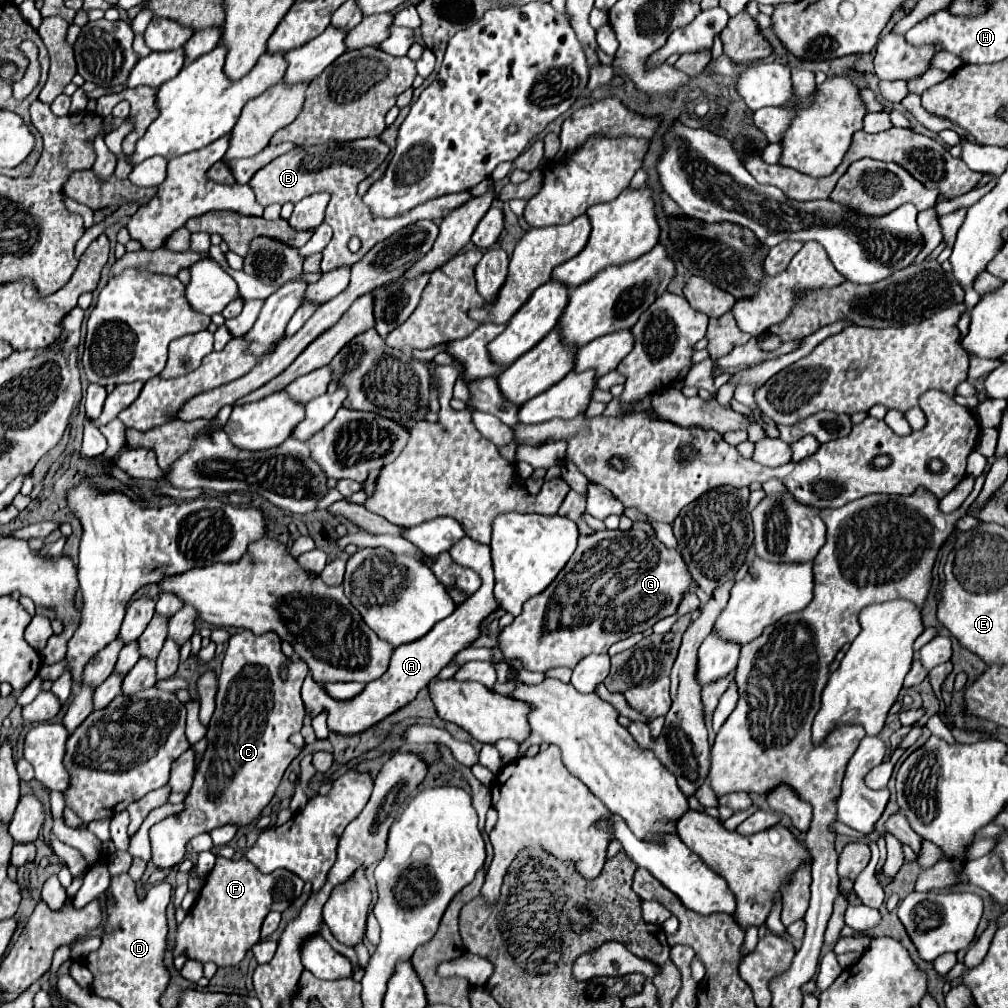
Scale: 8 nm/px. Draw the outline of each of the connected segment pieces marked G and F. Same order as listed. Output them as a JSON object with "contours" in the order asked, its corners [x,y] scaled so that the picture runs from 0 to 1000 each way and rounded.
{"contours":[[[[590,527],[588,531],[576,531],[574,541],[551,576],[535,590],[521,596],[517,610],[495,628],[493,644],[499,648],[499,656],[487,658],[493,666],[493,676],[503,678],[513,672],[513,666],[505,660],[507,654],[515,654],[523,666],[545,666],[549,662],[570,662],[578,652],[586,648],[602,648],[602,644],[622,634],[624,630],[638,628],[648,618],[664,612],[672,606],[676,590],[684,586],[686,570],[676,555],[674,547],[662,545],[652,533],[642,533],[638,527]]],[[[215,850],[213,860],[205,868],[205,874],[197,886],[197,894],[188,904],[186,912],[176,920],[174,947],[186,945],[188,951],[199,955],[211,953],[217,959],[235,957],[245,941],[257,934],[257,922],[267,904],[283,904],[301,884],[301,874],[289,864],[275,862],[271,866],[259,866],[243,850],[223,852]]]]}

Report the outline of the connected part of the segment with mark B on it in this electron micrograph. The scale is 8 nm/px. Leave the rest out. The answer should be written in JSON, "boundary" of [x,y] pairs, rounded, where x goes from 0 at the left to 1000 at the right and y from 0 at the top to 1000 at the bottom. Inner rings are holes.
{"boundary":[[[366,136],[366,138],[356,138],[348,142],[340,142],[340,152],[334,142],[324,142],[322,144],[307,144],[307,146],[297,146],[285,154],[279,154],[271,158],[267,164],[257,168],[247,184],[251,186],[255,199],[265,205],[269,201],[283,201],[291,199],[295,201],[297,197],[316,191],[316,189],[326,189],[328,199],[326,199],[326,209],[324,209],[324,223],[330,227],[330,237],[320,249],[320,259],[318,259],[318,269],[324,271],[332,265],[338,263],[350,263],[354,261],[372,241],[378,237],[388,235],[392,229],[396,229],[402,223],[408,223],[416,217],[434,217],[434,215],[443,215],[449,207],[457,205],[457,201],[463,201],[469,193],[465,189],[453,191],[453,193],[438,193],[434,197],[428,197],[426,201],[420,201],[412,205],[410,209],[390,215],[390,217],[374,217],[366,211],[366,207],[360,203],[358,195],[354,195],[354,182],[362,178],[372,166],[378,164],[382,158],[386,146],[376,140],[376,136]],[[356,235],[358,237],[358,247],[354,251],[346,249],[346,237]]]}

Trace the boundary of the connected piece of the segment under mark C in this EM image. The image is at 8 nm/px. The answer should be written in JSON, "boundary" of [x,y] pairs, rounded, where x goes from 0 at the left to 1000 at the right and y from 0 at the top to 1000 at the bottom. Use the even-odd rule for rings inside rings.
{"boundary":[[[237,626],[235,630],[229,632],[221,654],[221,664],[217,670],[215,701],[205,723],[205,743],[193,765],[191,781],[182,795],[184,803],[176,809],[164,811],[160,816],[154,816],[148,824],[152,840],[150,854],[156,860],[168,862],[178,858],[184,848],[186,836],[193,828],[207,826],[209,822],[221,818],[243,820],[251,816],[259,809],[261,801],[265,801],[267,795],[271,793],[283,763],[299,747],[299,743],[287,737],[287,731],[291,727],[297,727],[301,721],[303,699],[299,697],[299,678],[307,668],[307,662],[301,654],[287,654],[285,674],[279,674],[279,662],[283,662],[283,654],[285,652],[279,646],[279,632],[275,628],[251,630],[251,626]]]}

